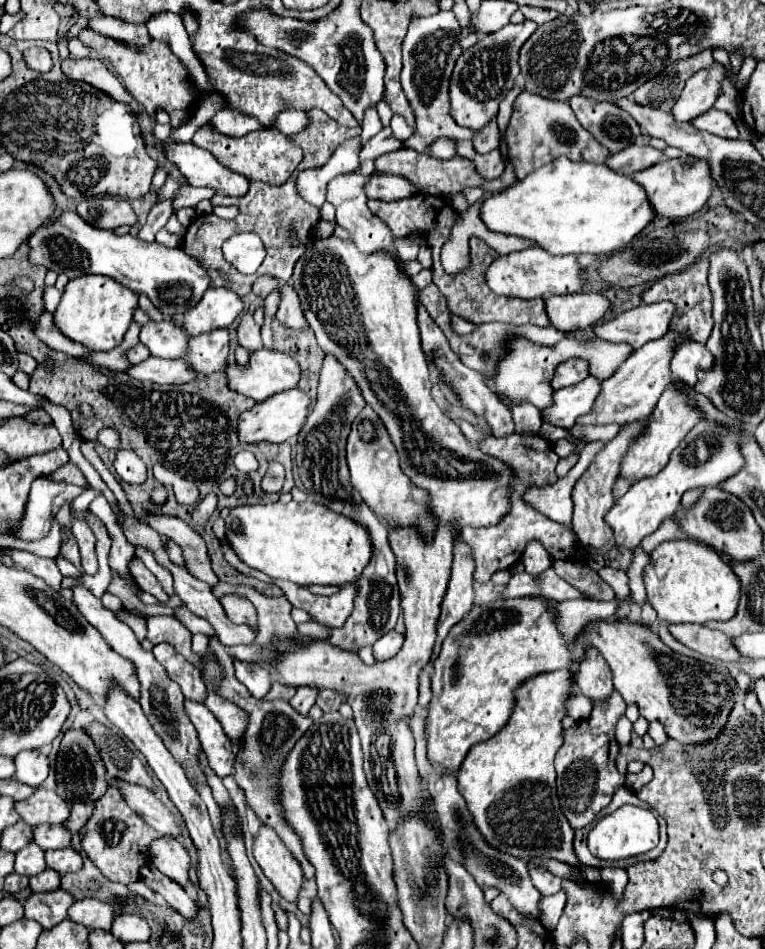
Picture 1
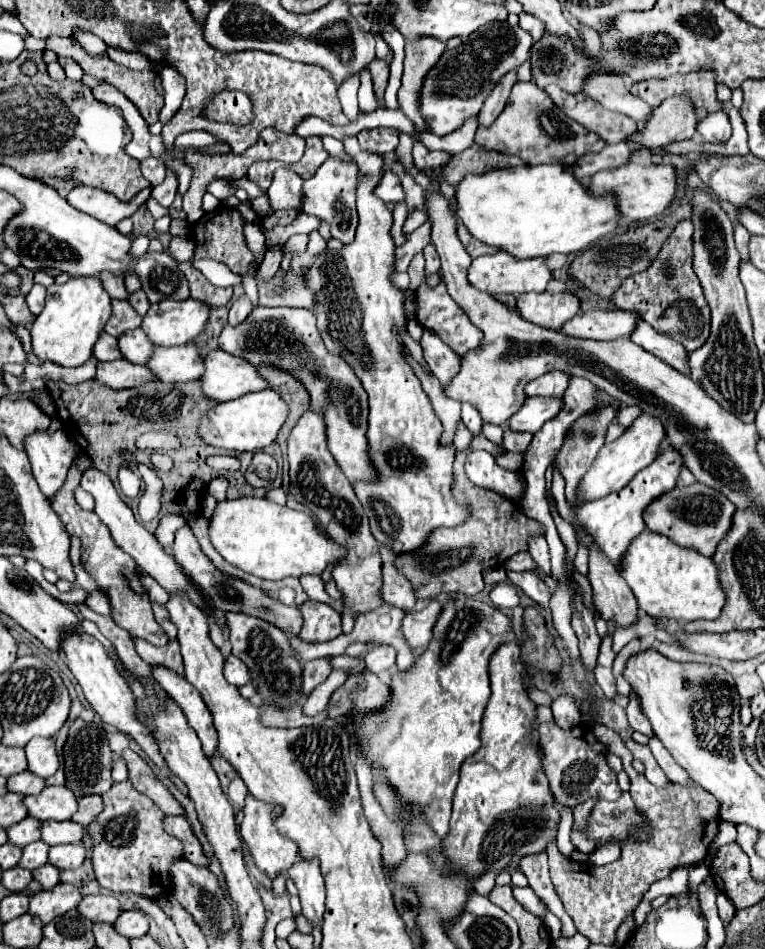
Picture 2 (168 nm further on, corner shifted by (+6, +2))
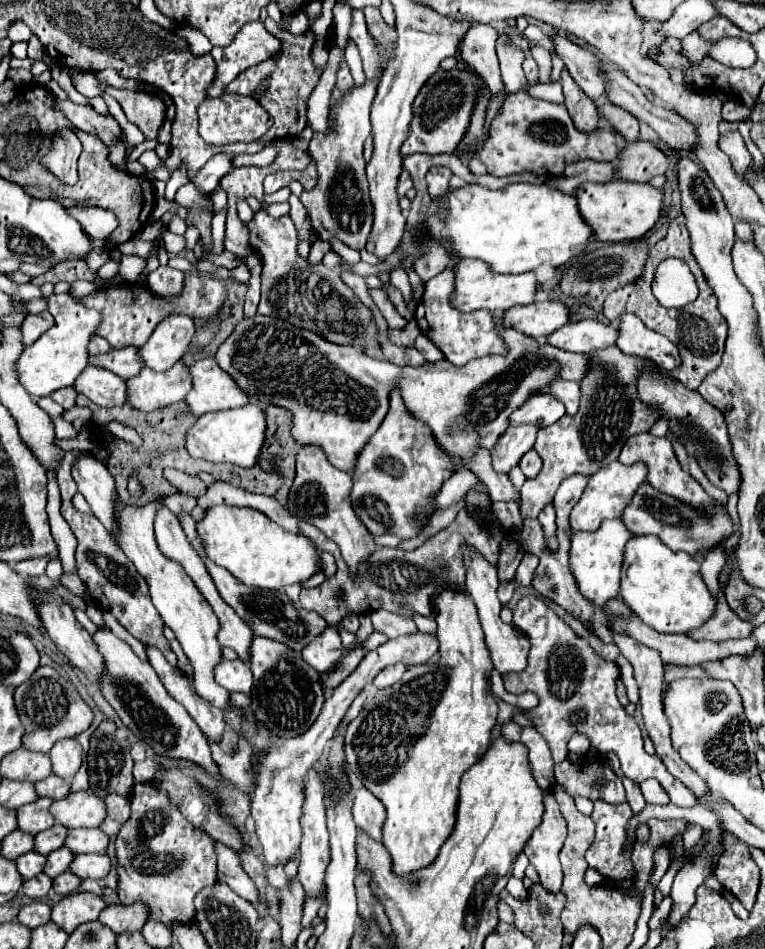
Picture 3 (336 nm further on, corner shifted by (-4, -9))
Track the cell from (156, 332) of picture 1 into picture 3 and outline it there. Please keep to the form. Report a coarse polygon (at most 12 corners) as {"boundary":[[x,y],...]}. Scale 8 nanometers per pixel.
{"boundary":[[137,347],[111,349],[89,357],[89,365],[121,375],[139,375],[145,367]]}

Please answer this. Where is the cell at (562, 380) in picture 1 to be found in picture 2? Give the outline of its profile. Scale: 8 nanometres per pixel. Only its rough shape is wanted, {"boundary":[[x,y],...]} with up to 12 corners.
{"boundary":[[549,372],[525,386],[525,396],[563,396],[569,374]]}

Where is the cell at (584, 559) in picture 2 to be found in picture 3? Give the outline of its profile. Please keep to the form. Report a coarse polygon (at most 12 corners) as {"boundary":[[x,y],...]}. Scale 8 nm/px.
{"boundary":[[621,517],[571,537],[579,591],[599,607],[619,595],[633,533]]}

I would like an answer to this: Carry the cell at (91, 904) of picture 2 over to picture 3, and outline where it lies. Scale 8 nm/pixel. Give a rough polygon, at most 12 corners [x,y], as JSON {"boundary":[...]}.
{"boundary":[[109,905],[99,921],[113,933],[141,931],[145,905]]}

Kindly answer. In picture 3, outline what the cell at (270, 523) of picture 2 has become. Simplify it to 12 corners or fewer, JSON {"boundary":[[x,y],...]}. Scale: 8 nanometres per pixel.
{"boundary":[[211,507],[207,557],[277,591],[323,571],[321,549],[251,507]]}

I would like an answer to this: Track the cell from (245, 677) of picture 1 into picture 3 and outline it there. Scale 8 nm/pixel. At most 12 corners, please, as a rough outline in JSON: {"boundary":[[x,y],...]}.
{"boundary":[[241,659],[221,661],[215,681],[229,693],[251,693],[253,673]]}

